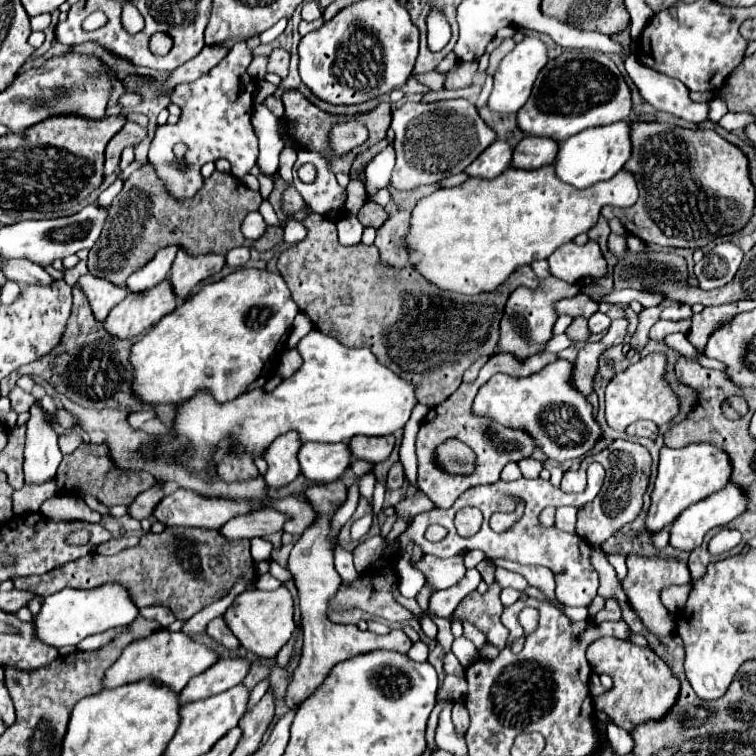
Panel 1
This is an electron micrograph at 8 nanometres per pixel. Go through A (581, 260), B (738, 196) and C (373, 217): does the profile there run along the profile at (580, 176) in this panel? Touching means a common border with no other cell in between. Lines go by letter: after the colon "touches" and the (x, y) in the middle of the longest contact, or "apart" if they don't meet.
A: apart
B: touches (630, 142)
C: apart

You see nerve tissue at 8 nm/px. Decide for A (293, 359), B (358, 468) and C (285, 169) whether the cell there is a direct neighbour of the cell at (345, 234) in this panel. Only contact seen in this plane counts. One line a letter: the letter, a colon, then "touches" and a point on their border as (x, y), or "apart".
A: apart
B: apart
C: apart

